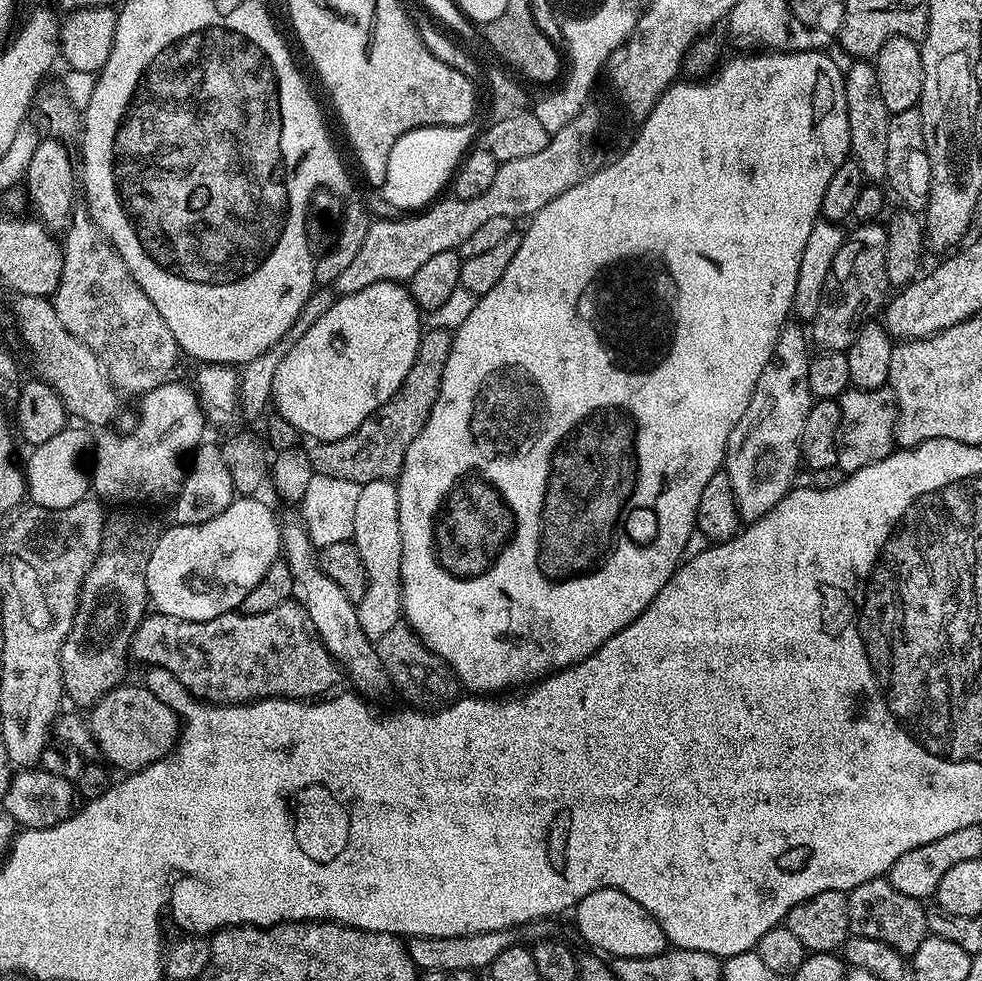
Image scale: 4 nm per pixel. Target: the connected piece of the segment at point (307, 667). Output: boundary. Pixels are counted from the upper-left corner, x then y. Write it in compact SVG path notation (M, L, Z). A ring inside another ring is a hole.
M295 599L282 602L282 606L274 606L274 610L266 610L266 614L246 614L237 610L209 620L175 620L173 616L166 616L162 612L153 611L151 614L145 615L144 621L137 626L132 639L130 656L133 661L141 660L144 666L170 670L170 674L174 674L174 678L178 678L178 682L182 682L182 686L186 686L186 690L190 690L192 696L210 704L253 704L255 700L272 700L276 696L282 697L283 700L307 701L309 698L320 698L331 693L335 689L332 687L339 680L342 680L342 669L338 661L330 654L330 650L326 650L318 630L314 630L314 622L310 622L310 614L304 605Z

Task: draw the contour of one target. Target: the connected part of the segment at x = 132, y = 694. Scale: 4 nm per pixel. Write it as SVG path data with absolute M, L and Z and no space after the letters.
M125 682L109 690L98 703L92 705L87 717L99 755L105 756L103 759L113 769L121 768L124 774L150 766L171 752L180 739L182 727L180 717L170 706L166 706L166 702L158 702L148 688L136 684Z

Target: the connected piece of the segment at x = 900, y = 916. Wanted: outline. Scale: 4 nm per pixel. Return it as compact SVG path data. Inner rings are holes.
M887 878L862 882L862 886L847 893L847 898L848 922L855 935L886 942L886 946L894 946L906 958L911 958L929 935L925 905L910 898L910 894L902 894L902 890L894 890Z

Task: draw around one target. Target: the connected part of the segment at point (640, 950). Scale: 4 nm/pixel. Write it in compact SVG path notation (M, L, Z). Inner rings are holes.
M599 888L594 890L594 894L586 894L586 898L576 904L575 916L576 928L581 938L592 947L589 949L605 957L650 958L669 951L666 934L654 914L650 914L646 906L638 906L638 902L634 902L630 894L622 894L622 890Z

